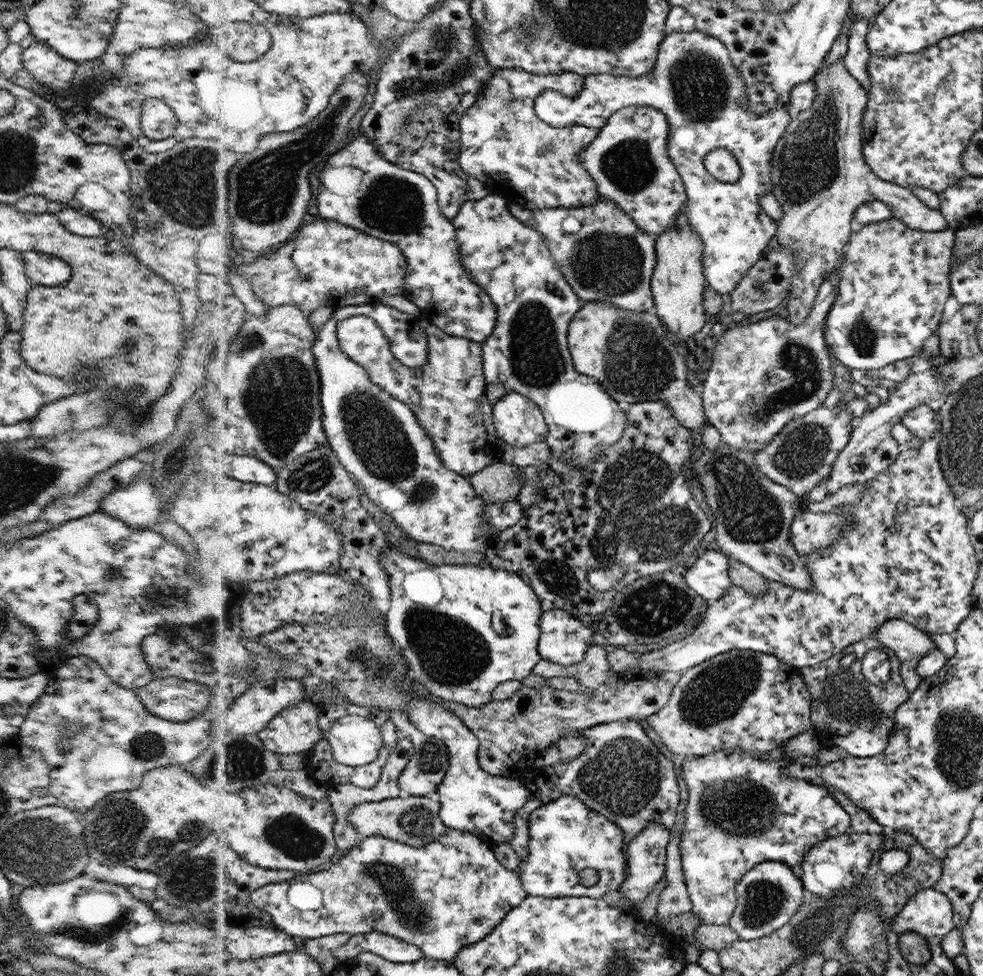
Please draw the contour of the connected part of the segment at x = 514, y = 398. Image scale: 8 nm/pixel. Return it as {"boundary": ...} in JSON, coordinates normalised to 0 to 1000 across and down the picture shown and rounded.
{"boundary":[[[516,401],[505,412],[504,435],[516,457],[535,458],[555,453],[560,438],[548,416],[536,406]]]}

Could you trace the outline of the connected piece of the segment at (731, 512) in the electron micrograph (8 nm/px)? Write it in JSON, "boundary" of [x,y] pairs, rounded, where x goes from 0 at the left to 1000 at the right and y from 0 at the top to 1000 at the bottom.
{"boundary":[[[734,453],[729,460],[716,460],[712,470],[705,476],[706,484],[710,486],[710,491],[715,498],[717,512],[726,527],[727,552],[732,559],[732,566],[755,576],[755,578],[763,581],[767,587],[773,588],[781,595],[806,600],[814,606],[823,605],[827,600],[824,588],[820,586],[819,578],[810,566],[804,551],[807,531],[814,522],[820,520],[821,514],[818,512],[818,508],[812,508],[800,498],[783,492],[769,477],[767,466],[766,462],[743,459]]]}

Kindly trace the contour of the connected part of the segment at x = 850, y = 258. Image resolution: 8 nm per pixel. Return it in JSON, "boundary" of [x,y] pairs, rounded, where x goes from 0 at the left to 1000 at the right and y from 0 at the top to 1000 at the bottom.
{"boundary":[[[905,222],[895,227],[880,228],[875,237],[866,239],[851,278],[854,281],[854,304],[850,305],[849,313],[846,314],[845,321],[841,324],[842,356],[846,359],[847,366],[852,368],[855,375],[862,376],[866,380],[879,379],[884,382],[937,362],[940,349],[955,337],[962,311],[967,305],[966,277],[972,252],[972,237],[965,233],[954,238],[938,238],[925,233],[916,223]]]}

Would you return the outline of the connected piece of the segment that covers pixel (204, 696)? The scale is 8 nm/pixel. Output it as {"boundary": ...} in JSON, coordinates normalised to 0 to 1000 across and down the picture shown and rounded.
{"boundary":[[[182,693],[157,695],[138,708],[149,727],[177,740],[203,734],[215,715],[213,704]]]}

